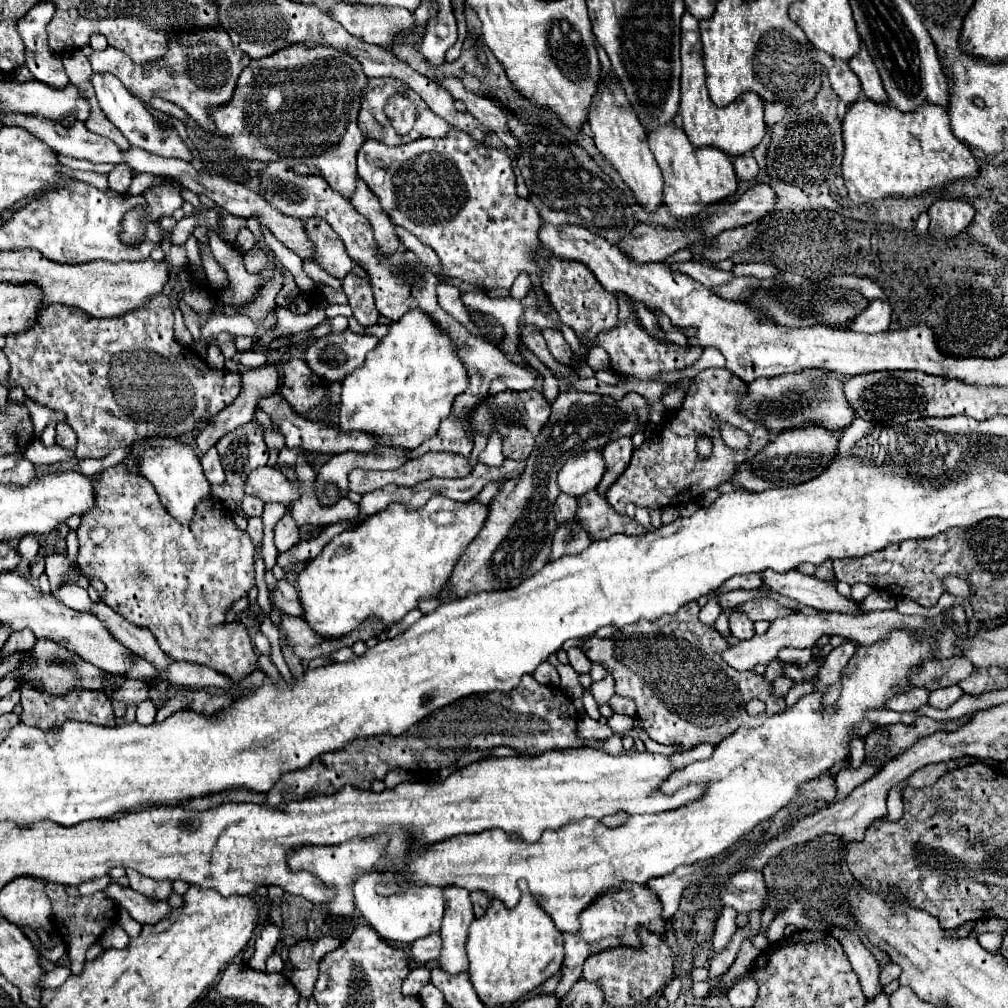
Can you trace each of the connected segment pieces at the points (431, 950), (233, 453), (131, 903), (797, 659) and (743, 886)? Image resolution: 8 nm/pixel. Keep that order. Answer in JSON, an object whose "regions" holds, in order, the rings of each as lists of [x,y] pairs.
{"regions":[[[[433,934],[427,938],[415,940],[409,948],[409,958],[413,964],[427,964],[431,960],[437,960],[439,950],[441,950],[441,938],[439,934]]],[[[255,420],[239,426],[237,430],[225,434],[217,444],[215,444],[217,452],[219,452],[219,458],[221,458],[221,464],[223,464],[223,470],[227,474],[227,480],[223,486],[213,486],[213,496],[215,498],[221,498],[221,500],[235,500],[237,504],[241,502],[243,498],[243,492],[241,492],[241,484],[245,484],[245,476],[249,476],[251,470],[259,468],[259,466],[265,466],[267,464],[267,458],[269,458],[269,448],[265,446],[263,442],[263,432],[259,428],[259,424]]],[[[115,882],[109,884],[105,894],[113,902],[123,906],[131,914],[131,918],[135,918],[139,924],[157,924],[159,920],[167,918],[173,912],[173,908],[167,902],[149,900],[147,896],[141,896],[139,892],[133,892],[131,888],[121,888]]],[[[781,648],[777,658],[783,662],[793,662],[793,664],[807,664],[811,660],[811,652],[809,650],[795,650],[795,648]]],[[[761,870],[737,872],[721,890],[723,906],[735,908],[737,912],[753,912],[767,908],[767,886]]]]}

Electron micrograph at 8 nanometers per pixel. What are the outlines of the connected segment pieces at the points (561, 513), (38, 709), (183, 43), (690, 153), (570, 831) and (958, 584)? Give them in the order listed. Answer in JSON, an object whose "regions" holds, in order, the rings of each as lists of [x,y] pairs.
{"regions":[[[[559,494],[557,502],[555,502],[555,518],[559,524],[567,524],[575,518],[575,510],[577,510],[577,500],[573,496],[567,494]]],[[[21,686],[21,722],[29,726],[39,726],[39,728],[53,728],[59,722],[65,720],[81,720],[81,722],[93,722],[93,724],[115,724],[115,714],[111,704],[105,704],[105,694],[99,690],[73,690],[65,696],[45,696],[43,692],[37,692],[35,688]]],[[[215,26],[209,28],[209,34],[203,36],[171,38],[165,56],[149,64],[135,64],[125,52],[117,52],[113,46],[107,46],[103,52],[93,52],[89,62],[93,66],[93,72],[109,72],[117,76],[125,84],[129,94],[139,98],[143,104],[149,104],[153,96],[159,96],[183,108],[203,132],[215,134],[217,128],[209,118],[209,110],[225,106],[231,100],[239,74],[245,66],[249,66],[249,56],[245,56],[239,48],[233,48],[227,32],[221,26]]],[[[675,124],[649,132],[647,142],[665,178],[665,204],[677,220],[691,220],[705,206],[727,200],[737,192],[737,176],[731,158],[717,148],[695,148]]],[[[893,630],[885,640],[879,640],[879,642],[873,644],[873,646],[861,646],[861,648],[855,652],[855,656],[851,658],[851,662],[847,664],[847,668],[843,670],[843,678],[841,678],[841,696],[839,696],[837,708],[833,708],[833,706],[825,708],[825,706],[821,704],[823,692],[821,692],[821,690],[815,690],[815,692],[803,696],[793,708],[787,708],[783,714],[777,714],[777,716],[771,716],[769,720],[765,720],[763,726],[759,726],[759,728],[745,728],[745,726],[743,726],[741,730],[737,730],[735,734],[731,734],[729,738],[725,738],[723,742],[719,742],[711,758],[701,760],[701,762],[693,762],[693,764],[685,766],[683,770],[677,772],[677,776],[671,776],[671,778],[665,782],[665,786],[661,786],[663,792],[675,792],[675,788],[679,788],[681,784],[693,784],[693,782],[705,784],[705,786],[707,786],[707,792],[703,794],[703,800],[695,800],[695,802],[691,802],[691,804],[687,804],[687,806],[683,806],[683,808],[677,808],[677,810],[673,810],[673,812],[631,816],[629,822],[623,824],[623,826],[619,826],[619,828],[607,828],[603,822],[593,820],[593,818],[585,818],[585,820],[581,820],[581,822],[569,822],[569,824],[565,824],[565,826],[561,826],[561,828],[557,828],[557,830],[545,830],[545,832],[541,834],[541,838],[539,838],[537,842],[533,842],[533,844],[527,844],[527,842],[523,842],[523,840],[519,840],[519,838],[513,840],[511,836],[505,836],[505,832],[503,832],[503,830],[497,830],[497,828],[485,830],[485,832],[481,832],[481,834],[461,834],[461,836],[453,836],[453,838],[449,838],[449,840],[441,840],[441,842],[435,842],[435,844],[429,844],[429,846],[417,842],[417,844],[413,844],[413,848],[407,852],[407,856],[393,860],[395,870],[389,870],[389,872],[405,876],[405,880],[413,882],[413,884],[417,884],[417,886],[419,886],[419,884],[421,884],[421,886],[439,886],[439,888],[459,886],[459,888],[465,888],[467,892],[481,890],[481,892],[485,892],[487,896],[501,900],[507,908],[513,908],[513,906],[519,902],[519,898],[523,896],[523,892],[525,892],[525,894],[531,894],[531,896],[537,900],[537,904],[551,916],[551,920],[553,920],[553,924],[557,926],[559,932],[577,934],[579,928],[581,928],[581,924],[579,924],[579,914],[581,914],[583,910],[587,910],[587,908],[597,900],[597,896],[603,896],[603,894],[607,894],[607,892],[611,892],[611,890],[619,890],[625,882],[643,884],[643,886],[645,886],[651,878],[659,878],[659,876],[671,874],[671,872],[673,872],[675,868],[679,868],[679,866],[689,866],[689,864],[695,864],[695,862],[713,858],[713,856],[721,854],[723,850],[727,850],[729,846],[733,846],[743,834],[751,832],[759,822],[763,822],[763,820],[767,820],[767,818],[773,818],[781,808],[785,808],[785,806],[797,796],[797,788],[799,788],[805,780],[811,780],[813,776],[819,776],[821,772],[829,770],[829,768],[831,768],[833,764],[837,764],[839,760],[845,760],[845,756],[847,756],[847,752],[849,752],[849,742],[853,740],[853,736],[849,734],[849,728],[851,728],[857,720],[863,720],[871,708],[883,708],[883,706],[885,706],[885,700],[897,694],[897,692],[895,692],[895,686],[899,686],[899,688],[911,686],[909,674],[915,672],[923,660],[933,660],[933,658],[935,658],[935,656],[933,656],[933,650],[935,650],[935,648],[937,648],[937,640],[915,640],[913,634],[907,632],[907,630]]],[[[947,576],[945,578],[945,588],[947,588],[949,594],[955,594],[955,596],[959,596],[963,600],[969,598],[969,586],[965,584],[965,580],[961,580],[957,576]]]]}

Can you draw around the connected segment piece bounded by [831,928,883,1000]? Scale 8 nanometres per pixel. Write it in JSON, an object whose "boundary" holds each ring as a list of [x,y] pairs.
{"boundary":[[[835,928],[831,932],[833,936],[837,936],[837,940],[841,940],[853,970],[857,972],[859,980],[861,980],[861,988],[865,998],[873,1000],[883,992],[883,986],[879,982],[879,964],[877,960],[871,956],[871,952],[863,946],[863,942],[859,940],[859,936],[847,928]]]}

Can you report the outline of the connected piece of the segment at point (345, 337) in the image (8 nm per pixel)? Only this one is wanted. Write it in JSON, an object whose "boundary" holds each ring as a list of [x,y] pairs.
{"boundary":[[[349,328],[345,332],[331,332],[317,338],[305,350],[305,362],[313,374],[323,380],[343,380],[349,372],[359,368],[379,340],[369,334],[355,334]]]}

